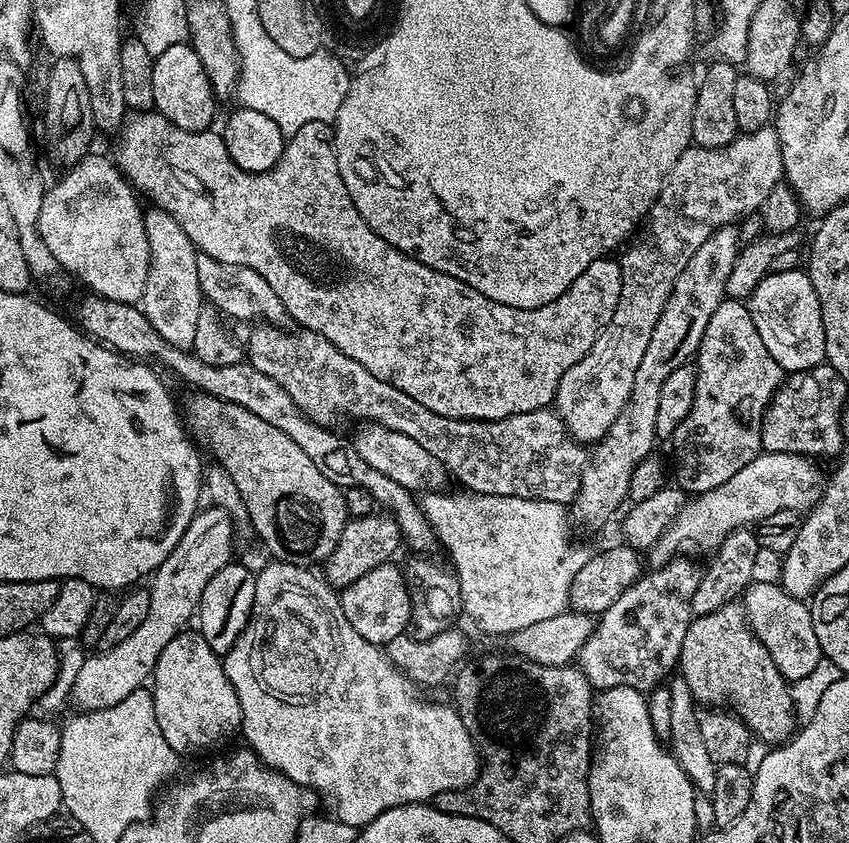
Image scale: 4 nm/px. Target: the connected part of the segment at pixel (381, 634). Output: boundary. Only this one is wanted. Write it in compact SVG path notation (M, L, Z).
M395 563L374 566L370 574L362 574L350 586L340 593L338 611L346 614L346 622L366 638L366 642L377 646L386 646L394 638L405 635L410 628L410 594L406 590L404 573Z

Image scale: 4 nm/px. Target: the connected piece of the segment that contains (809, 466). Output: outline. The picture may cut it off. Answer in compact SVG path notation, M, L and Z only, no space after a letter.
M761 451L749 464L742 466L730 482L722 482L722 486L714 490L693 495L685 503L666 534L662 534L662 538L658 538L656 545L650 549L652 564L668 564L678 554L700 558L703 552L715 553L733 531L755 526L762 518L778 514L778 510L807 513L816 507L826 485L826 472L824 476L823 470L816 464L819 463L810 456Z

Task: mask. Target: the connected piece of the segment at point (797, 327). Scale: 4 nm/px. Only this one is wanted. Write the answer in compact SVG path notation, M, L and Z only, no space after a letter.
M800 268L786 270L785 272L769 271L748 296L746 303L750 310L750 318L754 318L754 326L758 326L758 334L766 350L770 350L770 358L782 366L785 373L805 372L825 363L826 334L822 330L822 310L818 302L818 294L810 282L807 271Z

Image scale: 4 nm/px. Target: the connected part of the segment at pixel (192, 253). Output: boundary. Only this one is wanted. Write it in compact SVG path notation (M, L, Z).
M149 207L143 213L143 219L146 238L149 239L149 270L146 271L145 289L138 307L166 342L188 352L194 346L194 326L198 326L198 314L206 307L205 296L198 284L198 249L190 242L186 230L178 226L166 209Z

